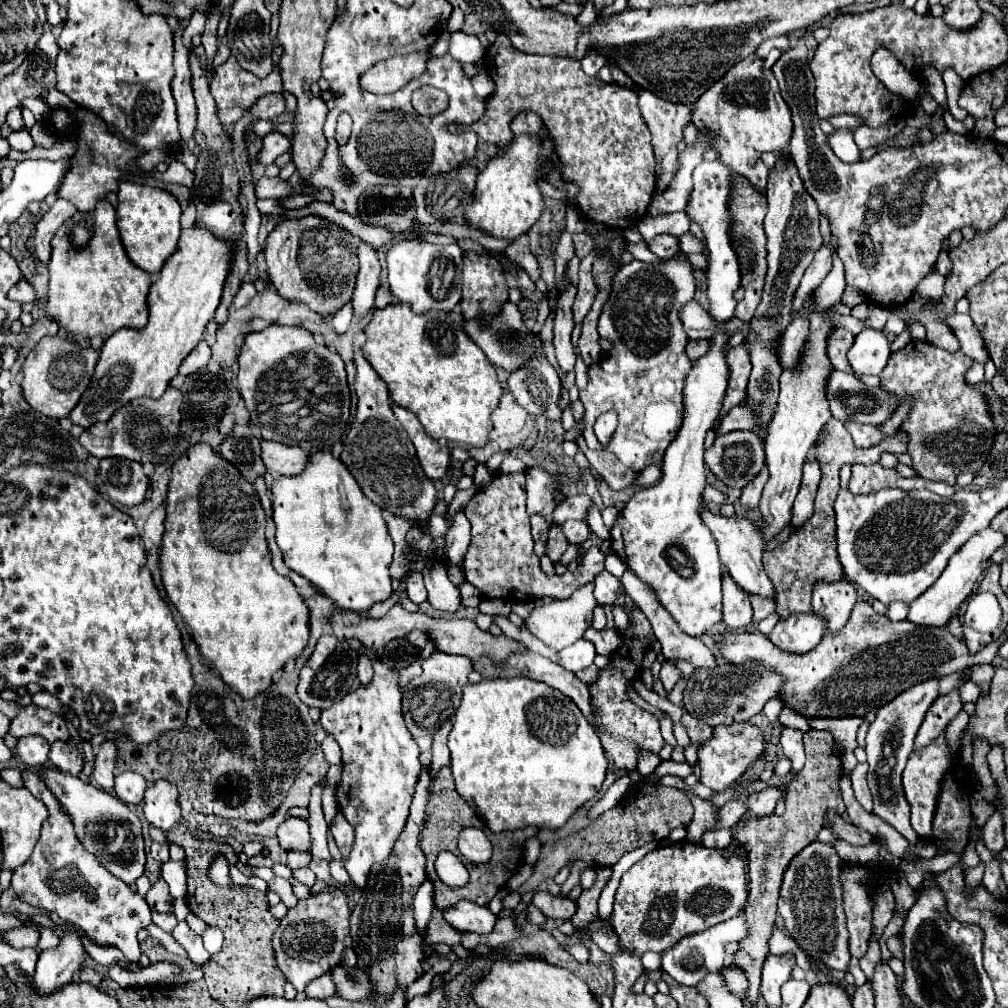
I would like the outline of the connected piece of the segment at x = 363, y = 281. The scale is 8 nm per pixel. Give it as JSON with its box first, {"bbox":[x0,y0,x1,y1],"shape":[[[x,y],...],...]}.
{"bbox":[351,242,381,318],"shape":[[[359,242],[357,256],[359,256],[359,274],[351,302],[355,308],[355,318],[363,318],[373,308],[375,292],[379,288],[379,278],[381,278],[381,266],[375,248],[367,242]]]}

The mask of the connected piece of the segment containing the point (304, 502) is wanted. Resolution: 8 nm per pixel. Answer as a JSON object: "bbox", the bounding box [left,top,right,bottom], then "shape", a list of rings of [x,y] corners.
{"bbox":[273,452,393,612],"shape":[[[319,452],[311,456],[311,462],[307,462],[307,470],[303,470],[303,474],[299,474],[299,478],[277,478],[273,482],[273,522],[277,526],[277,544],[281,548],[283,554],[283,562],[297,574],[301,574],[303,578],[307,578],[325,598],[333,600],[341,610],[351,610],[351,612],[367,612],[373,604],[377,602],[385,602],[391,594],[391,574],[389,574],[389,564],[393,558],[393,540],[387,532],[387,524],[381,516],[379,506],[375,506],[373,502],[367,502],[367,498],[363,498],[363,492],[359,490],[359,484],[355,482],[355,478],[351,478],[349,470],[343,466],[341,460],[333,458],[331,452]]]}

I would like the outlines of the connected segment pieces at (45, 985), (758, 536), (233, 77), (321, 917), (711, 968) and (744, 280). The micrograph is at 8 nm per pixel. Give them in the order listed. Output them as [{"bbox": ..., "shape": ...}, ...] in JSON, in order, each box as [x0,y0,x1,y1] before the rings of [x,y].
[{"bbox":[33,930,89,994],"shape":[[[67,930],[55,948],[47,948],[39,952],[37,970],[33,974],[35,988],[45,994],[57,990],[71,982],[71,978],[81,970],[83,962],[89,958],[87,950],[77,932]]]},{"bbox":[703,510,775,600],"shape":[[[703,510],[703,520],[707,522],[713,538],[717,540],[721,564],[723,568],[727,568],[735,584],[751,594],[763,594],[775,600],[775,592],[771,590],[771,580],[767,578],[767,574],[763,574],[763,562],[761,562],[761,554],[765,546],[763,528],[747,516],[721,516],[721,514],[715,516],[709,510]]]},{"bbox":[211,15,283,130],"shape":[[[272,15],[270,22],[270,33],[272,43],[274,44],[274,49],[272,51],[273,59],[273,70],[269,76],[259,80],[255,78],[255,74],[251,74],[249,70],[241,68],[235,60],[235,56],[231,56],[223,66],[215,68],[215,74],[213,74],[213,80],[211,80],[211,94],[217,102],[217,114],[219,114],[219,120],[223,122],[223,128],[227,130],[233,122],[237,122],[261,96],[265,94],[271,94],[275,92],[281,92],[283,90],[283,82],[281,82],[281,72],[279,72],[279,62],[283,53],[283,48],[278,45],[277,33],[279,28],[279,17],[277,15]]]},{"bbox":[273,884,351,992],"shape":[[[329,884],[321,892],[311,894],[305,900],[299,900],[295,908],[289,908],[287,914],[279,920],[279,926],[273,934],[273,950],[277,966],[287,976],[287,980],[303,992],[307,982],[327,974],[331,966],[337,966],[343,958],[343,950],[351,946],[351,926],[349,926],[351,908],[347,904],[347,894],[341,886]]]},{"bbox":[661,916,747,986],"shape":[[[735,916],[727,922],[721,922],[719,926],[713,926],[711,930],[699,932],[699,934],[691,934],[683,940],[679,940],[679,944],[671,950],[667,950],[667,954],[663,956],[661,968],[679,984],[685,986],[697,986],[709,972],[717,972],[723,968],[723,948],[727,942],[731,940],[739,940],[743,938],[743,934],[747,934],[747,928],[743,926],[743,916]]]},{"bbox":[735,182,767,322],"shape":[[[747,182],[747,186],[743,186],[743,190],[739,190],[739,202],[735,202],[735,218],[739,218],[739,226],[735,226],[735,250],[739,250],[741,286],[745,288],[745,298],[737,304],[735,316],[745,322],[749,322],[753,318],[753,312],[759,306],[759,298],[763,292],[763,278],[767,272],[767,262],[765,262],[767,238],[763,234],[763,214],[767,214],[767,200],[763,194],[753,190]]]}]

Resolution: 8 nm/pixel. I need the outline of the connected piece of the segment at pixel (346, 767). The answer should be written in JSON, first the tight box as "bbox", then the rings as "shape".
{"bbox":[319,660,421,888],"shape":[[[377,660],[373,664],[373,668],[375,668],[375,676],[371,680],[371,686],[359,686],[355,692],[347,694],[341,702],[335,702],[335,706],[323,710],[321,718],[319,718],[325,732],[335,736],[335,740],[343,752],[343,760],[341,760],[343,774],[341,774],[341,782],[335,788],[335,796],[337,796],[339,810],[343,810],[343,816],[355,828],[355,844],[353,844],[349,860],[345,860],[345,868],[347,868],[353,884],[359,888],[365,886],[367,872],[371,870],[371,866],[377,862],[383,862],[387,858],[387,854],[391,854],[391,846],[395,844],[395,838],[399,838],[399,834],[407,822],[415,782],[421,772],[417,742],[409,734],[409,730],[403,722],[403,714],[401,714],[399,672],[395,668],[383,664],[381,660]]]}

